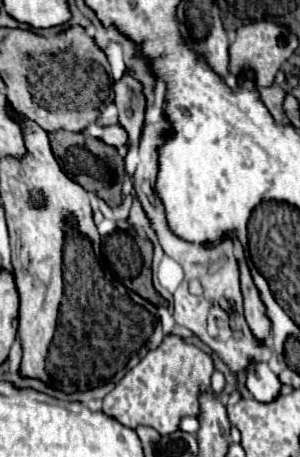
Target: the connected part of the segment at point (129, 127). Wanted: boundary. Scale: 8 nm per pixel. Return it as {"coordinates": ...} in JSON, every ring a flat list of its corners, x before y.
{"coordinates":[[128,73,114,83,114,105,118,107,118,123,128,133,126,147,130,149,144,125,144,95,140,91,140,83]]}

